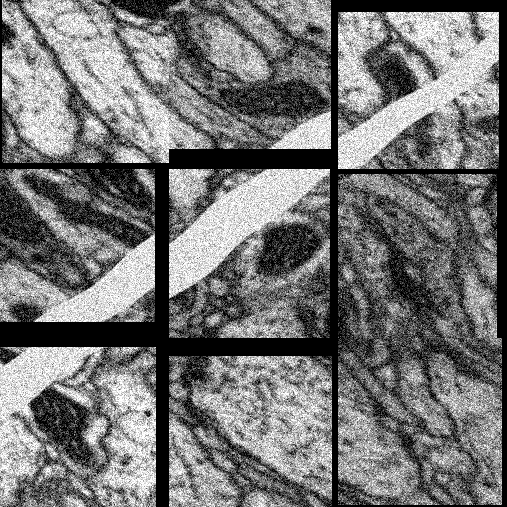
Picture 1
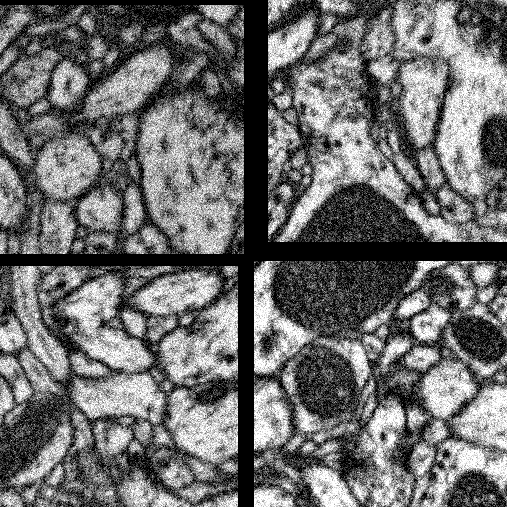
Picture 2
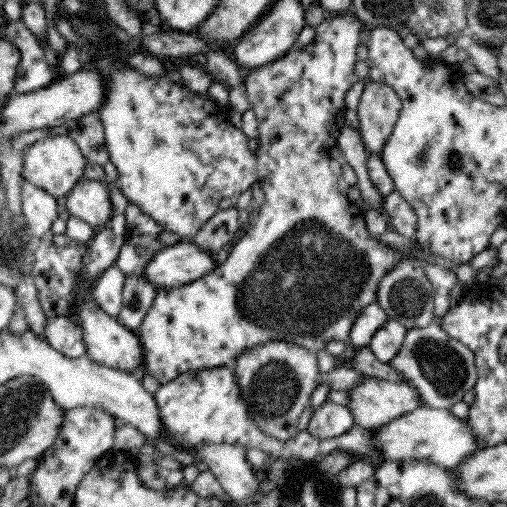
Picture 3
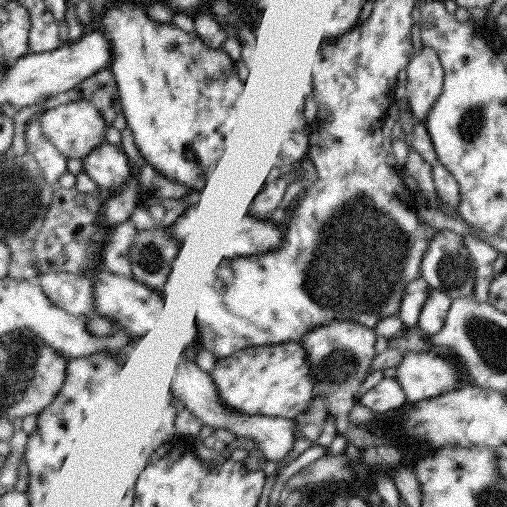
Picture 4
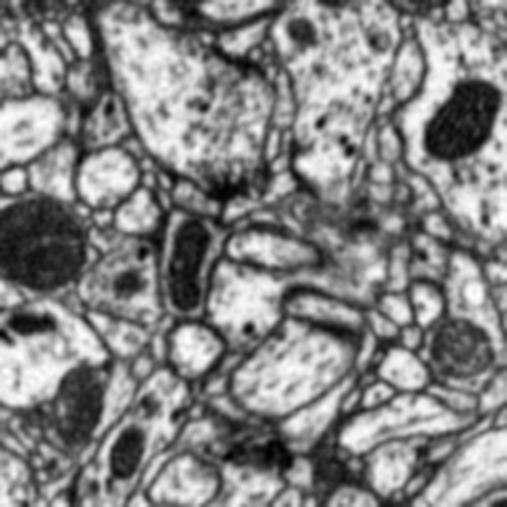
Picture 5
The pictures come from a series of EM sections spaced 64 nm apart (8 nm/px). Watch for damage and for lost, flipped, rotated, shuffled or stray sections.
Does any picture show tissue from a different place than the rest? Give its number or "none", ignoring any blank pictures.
1

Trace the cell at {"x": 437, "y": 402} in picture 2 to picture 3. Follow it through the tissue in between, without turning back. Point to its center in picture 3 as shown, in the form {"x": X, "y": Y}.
{"x": 374, "y": 402}

